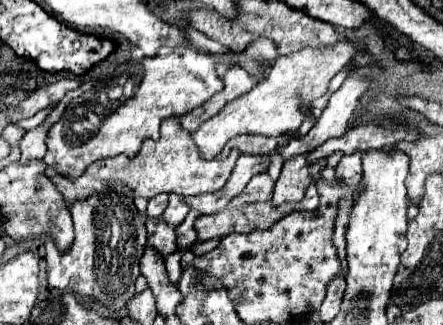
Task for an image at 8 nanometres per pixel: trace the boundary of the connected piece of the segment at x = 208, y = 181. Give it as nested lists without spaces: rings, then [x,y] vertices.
[[[169,118],[161,124],[161,138],[157,142],[147,138],[141,144],[141,150],[133,158],[113,156],[113,158],[101,160],[101,162],[93,162],[93,166],[89,166],[89,170],[85,170],[85,174],[81,174],[81,178],[73,178],[73,180],[63,178],[63,174],[57,174],[55,170],[45,170],[45,176],[51,178],[51,182],[55,182],[57,190],[63,194],[63,198],[67,202],[83,200],[83,198],[91,196],[93,192],[101,190],[101,186],[103,186],[101,180],[121,180],[123,184],[133,188],[135,196],[143,196],[143,198],[153,198],[161,192],[193,196],[193,194],[221,190],[225,186],[225,182],[229,180],[239,154],[241,154],[239,150],[231,150],[229,156],[223,160],[201,158],[201,152],[197,150],[197,146],[193,146],[191,132],[181,126],[181,118]]]

